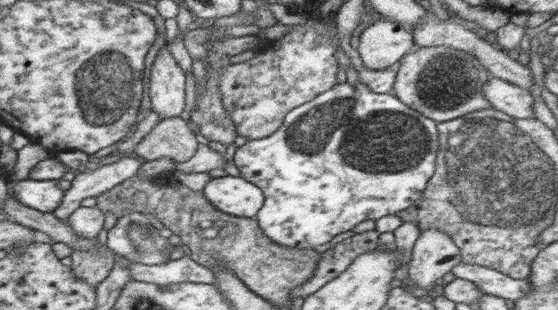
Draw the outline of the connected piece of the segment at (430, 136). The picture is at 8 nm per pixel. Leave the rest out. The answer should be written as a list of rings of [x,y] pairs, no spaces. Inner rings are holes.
[[[360,81],[353,86],[348,82],[335,84],[332,89],[316,96],[307,103],[300,104],[297,108],[292,108],[284,116],[279,130],[271,136],[250,140],[241,147],[237,147],[234,154],[235,166],[240,170],[240,176],[245,180],[256,184],[264,194],[263,206],[256,214],[257,223],[265,238],[273,240],[274,243],[290,248],[303,248],[313,250],[321,244],[331,242],[331,239],[341,232],[353,231],[361,222],[366,220],[377,221],[387,215],[396,215],[402,210],[409,210],[410,206],[422,197],[429,179],[436,171],[436,152],[438,151],[438,123],[428,116],[423,116],[419,111],[409,108],[397,99],[392,93],[377,93],[369,90]]]

